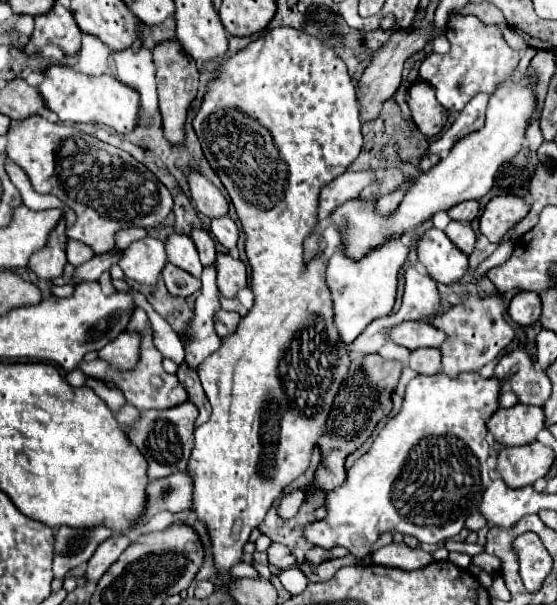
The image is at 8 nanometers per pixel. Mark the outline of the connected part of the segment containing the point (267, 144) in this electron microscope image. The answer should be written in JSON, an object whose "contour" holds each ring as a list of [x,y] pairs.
{"contour":[[[280,26],[264,32],[258,36],[254,42],[250,42],[246,48],[238,50],[234,56],[226,58],[218,68],[216,76],[208,82],[206,94],[202,98],[202,106],[192,120],[194,132],[202,144],[202,152],[212,166],[212,170],[218,174],[220,182],[224,184],[236,214],[240,218],[242,230],[246,234],[246,256],[248,264],[252,268],[252,290],[254,290],[254,306],[252,310],[238,322],[238,328],[234,334],[222,338],[222,346],[218,352],[210,354],[198,368],[198,376],[202,382],[202,388],[206,392],[206,398],[210,400],[212,414],[210,420],[204,422],[194,430],[196,444],[188,462],[188,472],[194,476],[194,510],[198,518],[206,524],[208,534],[212,538],[212,552],[214,552],[214,566],[218,572],[228,580],[228,572],[234,564],[242,562],[242,548],[248,542],[250,532],[262,522],[266,516],[266,510],[270,510],[272,502],[278,500],[288,484],[292,484],[300,474],[306,472],[310,464],[312,450],[316,446],[318,434],[324,430],[326,418],[330,414],[330,406],[334,402],[334,394],[338,394],[338,386],[342,384],[342,378],[346,376],[346,368],[350,364],[348,358],[348,346],[342,346],[338,342],[338,332],[334,330],[334,314],[332,314],[332,302],[330,302],[330,292],[326,290],[326,260],[324,258],[314,258],[314,262],[304,264],[302,258],[302,242],[310,230],[316,226],[316,210],[318,210],[318,194],[324,184],[346,172],[348,164],[356,160],[362,148],[362,134],[360,134],[360,118],[358,118],[358,100],[356,100],[356,84],[350,78],[346,64],[342,58],[336,56],[334,50],[326,48],[316,36],[310,36],[302,30],[290,28],[290,26]]]}

